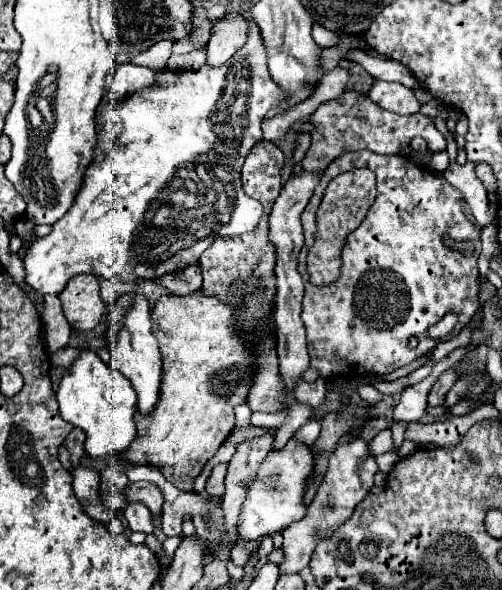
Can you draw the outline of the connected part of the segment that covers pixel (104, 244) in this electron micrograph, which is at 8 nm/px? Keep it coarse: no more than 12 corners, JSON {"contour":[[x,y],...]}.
{"contour":[[261,31],[97,118],[103,159],[23,261],[41,295],[197,263],[263,207],[289,101]]}

